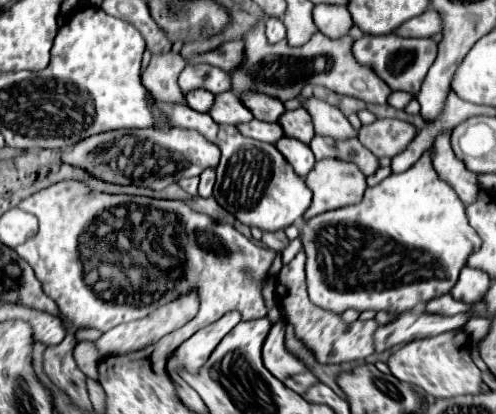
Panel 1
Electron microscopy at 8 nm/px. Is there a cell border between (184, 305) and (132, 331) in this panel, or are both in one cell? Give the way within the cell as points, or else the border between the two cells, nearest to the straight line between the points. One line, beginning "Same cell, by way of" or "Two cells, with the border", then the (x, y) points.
Same cell, by way of (159, 324)

